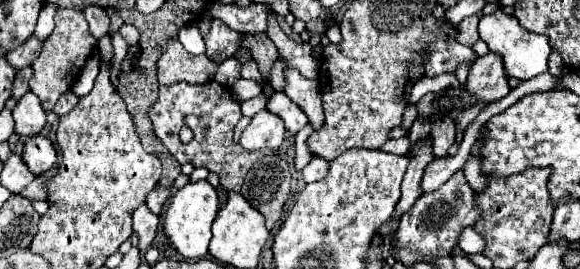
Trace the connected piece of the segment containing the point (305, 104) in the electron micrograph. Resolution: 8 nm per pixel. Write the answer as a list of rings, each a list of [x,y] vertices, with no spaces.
[[[288,68],[284,70],[284,76],[286,76],[284,94],[304,110],[304,114],[310,120],[310,126],[314,130],[320,130],[324,124],[324,110],[322,110],[318,82],[306,80],[304,76],[298,74],[298,70],[288,70]]]

